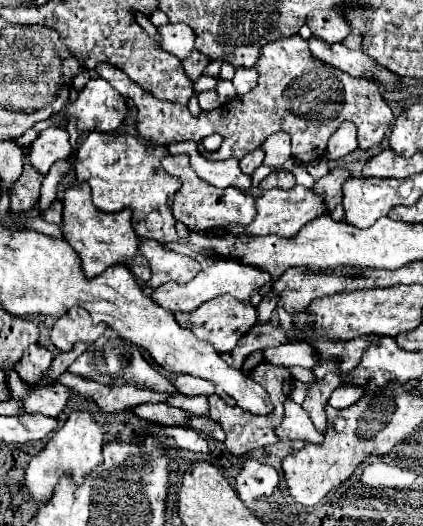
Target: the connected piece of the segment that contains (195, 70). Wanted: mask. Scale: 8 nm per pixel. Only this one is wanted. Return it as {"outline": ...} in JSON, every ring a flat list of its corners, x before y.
{"outline":[[192,52,186,60,182,60,182,68,186,72,186,76,194,82,202,76,202,70,208,66,208,60,204,56,200,56,200,52]]}

